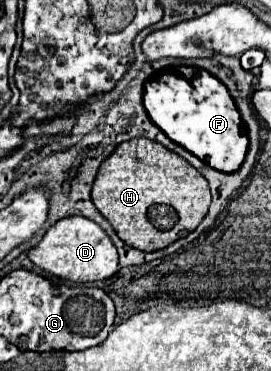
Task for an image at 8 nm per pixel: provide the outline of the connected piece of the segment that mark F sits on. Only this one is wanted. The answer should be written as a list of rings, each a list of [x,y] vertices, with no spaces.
[[[175,67],[171,71],[153,73],[143,85],[143,105],[145,105],[145,111],[151,117],[151,121],[159,129],[163,129],[163,133],[171,141],[185,147],[195,157],[199,157],[201,161],[211,165],[213,169],[233,173],[241,167],[245,153],[247,153],[247,145],[249,145],[247,133],[243,133],[241,115],[239,115],[239,111],[229,95],[227,87],[217,77],[213,77],[209,71],[197,69],[197,67]]]

